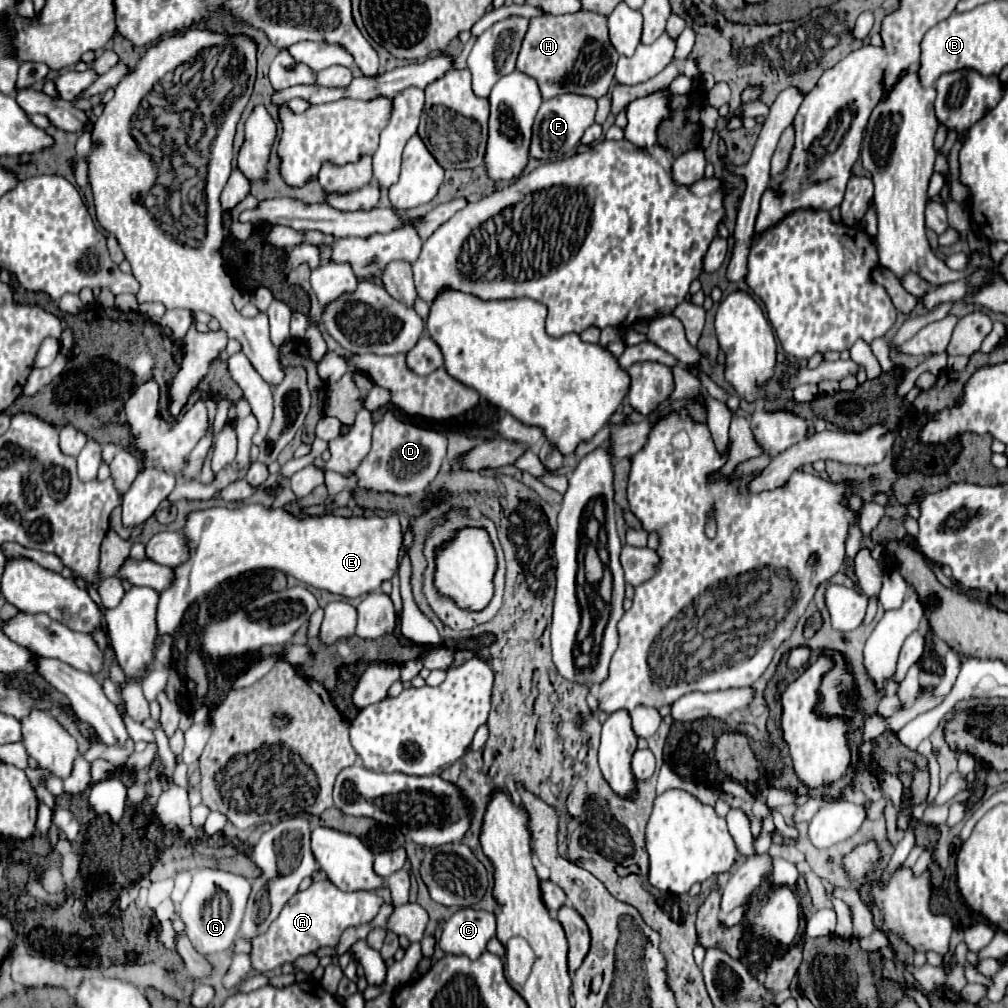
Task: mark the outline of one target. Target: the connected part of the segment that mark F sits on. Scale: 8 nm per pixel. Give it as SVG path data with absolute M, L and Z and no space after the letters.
M561 94L557 98L545 100L533 124L533 138L531 138L529 154L541 160L563 158L571 148L579 144L583 132L595 122L595 112L597 112L597 100L589 96L581 96L581 94Z

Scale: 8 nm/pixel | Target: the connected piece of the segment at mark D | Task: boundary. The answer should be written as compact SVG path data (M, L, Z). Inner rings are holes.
M391 410L373 428L371 452L355 470L357 486L377 492L393 492L401 496L421 496L437 476L447 452L447 438L435 430L423 430L395 418Z

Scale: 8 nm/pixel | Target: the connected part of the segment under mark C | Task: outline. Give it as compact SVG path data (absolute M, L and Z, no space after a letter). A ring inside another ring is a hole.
M477 908L457 910L443 926L439 948L445 954L465 954L479 958L489 938L495 936L495 914Z

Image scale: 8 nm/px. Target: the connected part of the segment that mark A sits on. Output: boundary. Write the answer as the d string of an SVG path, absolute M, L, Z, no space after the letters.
M315 872L311 878L313 884L305 892L297 892L279 914L279 918L269 926L269 930L251 942L251 964L255 970L267 972L285 962L293 962L303 954L313 954L317 948L337 946L339 936L345 928L371 922L385 902L373 890L343 892L335 884L331 884L321 872Z

